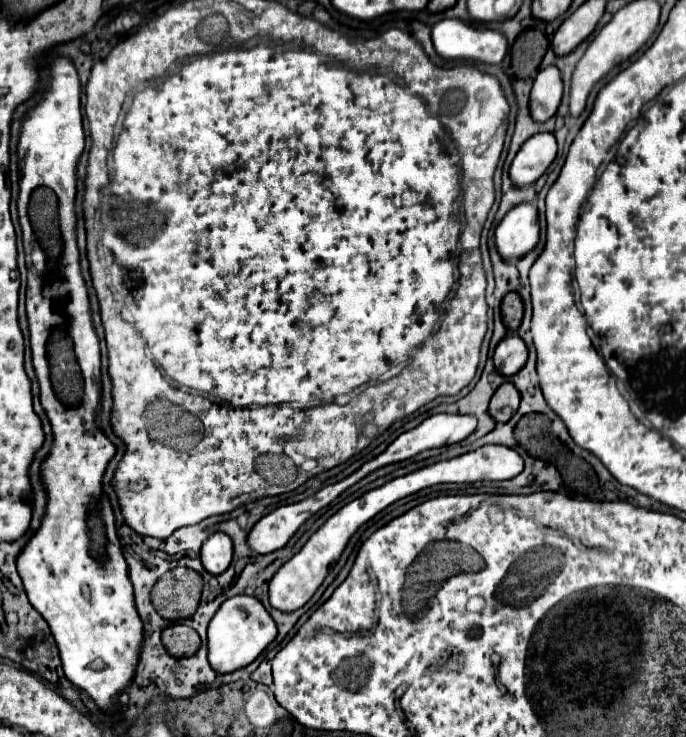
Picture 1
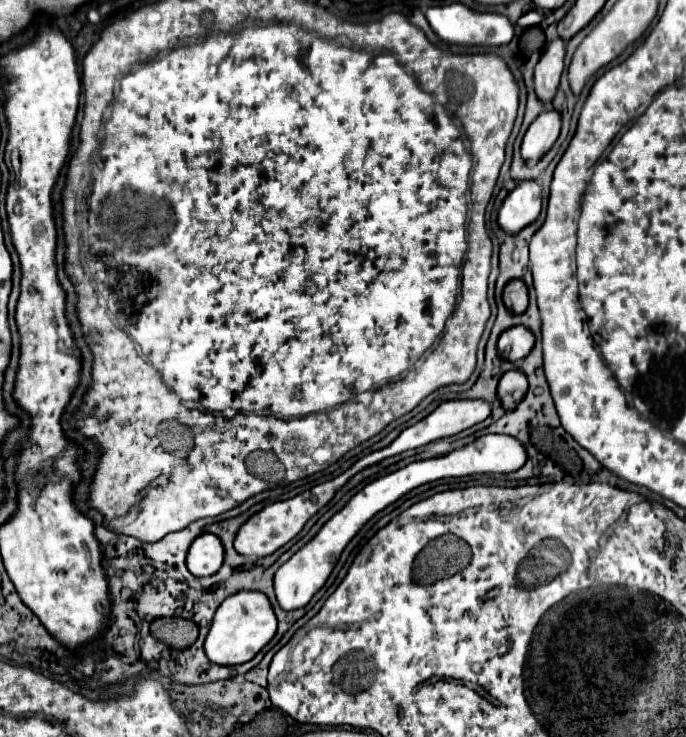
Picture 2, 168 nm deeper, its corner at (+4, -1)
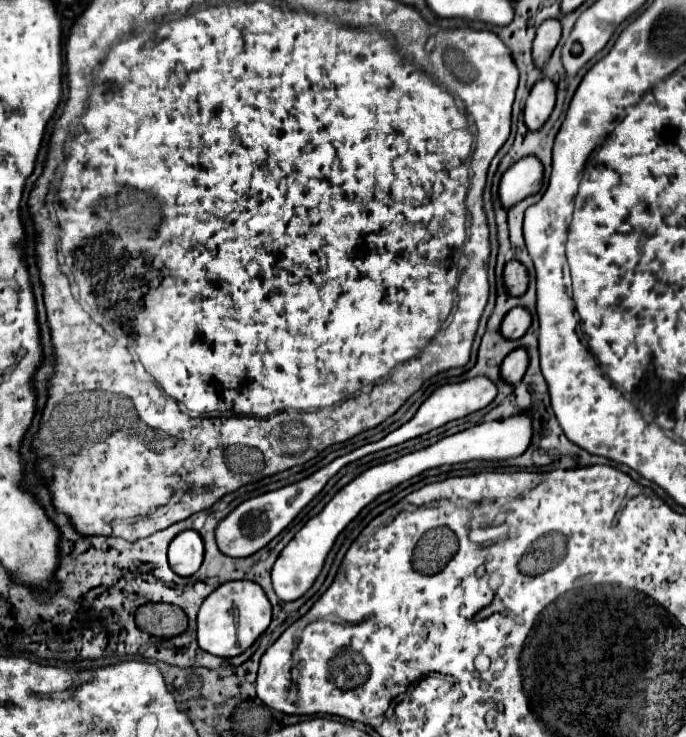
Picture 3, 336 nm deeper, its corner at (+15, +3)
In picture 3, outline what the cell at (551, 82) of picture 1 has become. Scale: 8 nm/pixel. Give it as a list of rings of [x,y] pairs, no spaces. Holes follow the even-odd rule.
[[[556,18],[540,24],[536,38],[534,38],[534,46],[532,46],[532,60],[538,70],[542,70],[544,64],[550,60],[552,50],[556,48],[556,44],[560,40],[560,32],[562,32],[560,20],[556,20]]]

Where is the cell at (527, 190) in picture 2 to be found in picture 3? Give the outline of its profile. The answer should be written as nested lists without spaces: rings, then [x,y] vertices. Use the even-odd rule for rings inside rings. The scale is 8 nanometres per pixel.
[[[526,156],[512,164],[498,186],[498,196],[500,204],[504,210],[510,210],[516,206],[520,200],[536,194],[542,186],[542,164],[534,156]]]

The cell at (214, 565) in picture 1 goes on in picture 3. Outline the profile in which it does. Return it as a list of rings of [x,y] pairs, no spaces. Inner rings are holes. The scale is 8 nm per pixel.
[[[184,530],[172,540],[168,548],[168,562],[178,576],[192,576],[194,572],[198,572],[202,560],[204,544],[202,536],[196,530]]]

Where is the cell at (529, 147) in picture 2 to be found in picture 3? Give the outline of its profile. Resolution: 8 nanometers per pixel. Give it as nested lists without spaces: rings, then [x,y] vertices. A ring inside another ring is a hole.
[[[540,80],[528,94],[524,108],[524,124],[530,132],[542,128],[542,124],[550,118],[556,102],[556,86],[550,80]]]

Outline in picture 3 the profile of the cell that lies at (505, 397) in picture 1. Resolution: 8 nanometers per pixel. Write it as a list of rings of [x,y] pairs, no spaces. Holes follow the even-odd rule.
[[[516,348],[504,358],[504,362],[500,366],[500,376],[504,382],[516,384],[522,380],[526,368],[528,368],[528,354],[524,348]]]

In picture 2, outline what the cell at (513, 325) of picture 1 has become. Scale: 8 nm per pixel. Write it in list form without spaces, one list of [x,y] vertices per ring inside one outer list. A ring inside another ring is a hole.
[[[511,280],[503,290],[503,302],[511,312],[523,314],[527,310],[527,304],[529,304],[529,292],[527,292],[525,282],[523,280]]]

